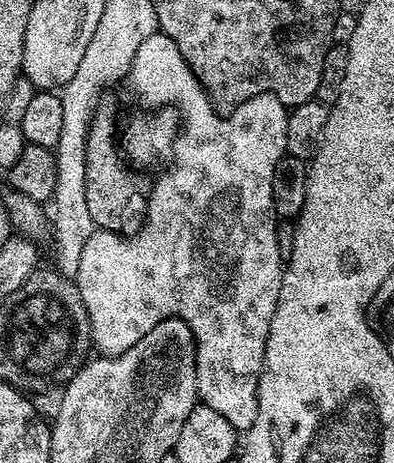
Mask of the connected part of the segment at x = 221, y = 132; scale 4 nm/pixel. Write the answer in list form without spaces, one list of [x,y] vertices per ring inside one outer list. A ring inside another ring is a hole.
[[[156,32],[152,36],[148,36],[148,40],[144,40],[144,44],[140,44],[140,49],[136,51],[136,60],[132,60],[132,68],[128,75],[128,83],[132,89],[138,93],[138,98],[143,102],[143,107],[156,108],[152,106],[182,106],[182,134],[178,134],[174,138],[174,155],[170,158],[170,167],[159,176],[154,182],[154,187],[150,190],[150,199],[146,202],[146,208],[144,207],[144,217],[142,219],[142,227],[132,235],[117,234],[111,230],[99,230],[95,229],[92,236],[88,236],[88,244],[84,244],[84,252],[80,252],[80,268],[78,269],[77,283],[78,291],[80,292],[80,300],[84,300],[84,308],[88,312],[88,320],[90,321],[90,341],[93,349],[102,356],[113,356],[116,354],[123,354],[128,352],[128,348],[132,348],[132,344],[136,344],[136,340],[140,340],[148,332],[152,332],[152,328],[156,328],[156,324],[160,324],[164,320],[169,318],[179,318],[184,320],[190,331],[194,333],[194,347],[196,348],[196,380],[198,381],[198,396],[201,405],[212,408],[212,412],[220,412],[220,416],[224,416],[224,420],[228,420],[228,424],[232,424],[232,428],[239,432],[245,432],[249,430],[251,424],[256,420],[256,408],[258,407],[258,385],[260,384],[260,372],[262,371],[262,365],[264,364],[264,348],[268,344],[268,328],[272,324],[272,316],[276,312],[276,304],[280,300],[280,284],[282,283],[282,272],[284,269],[284,259],[280,254],[280,250],[277,247],[276,242],[276,228],[279,219],[274,213],[274,205],[272,204],[272,172],[276,172],[276,164],[280,164],[280,160],[285,156],[286,152],[286,137],[288,136],[288,108],[284,103],[281,103],[274,94],[260,94],[254,95],[246,102],[240,104],[235,108],[231,114],[224,115],[218,114],[214,110],[214,105],[210,100],[209,95],[206,93],[205,88],[202,86],[200,79],[195,76],[192,68],[184,60],[184,56],[180,56],[180,48],[176,48],[176,44],[171,40],[167,34]]]

